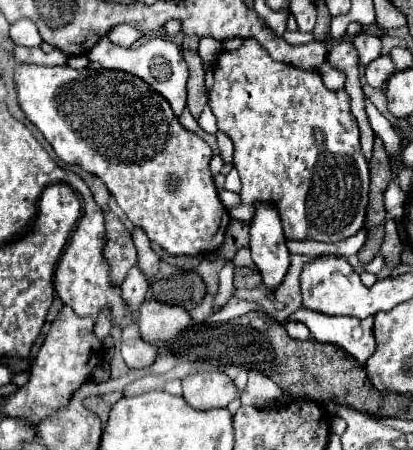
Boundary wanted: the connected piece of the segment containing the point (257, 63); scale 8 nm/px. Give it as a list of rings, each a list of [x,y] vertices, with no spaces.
[[[246,37],[242,41],[242,45],[234,51],[222,51],[216,59],[214,65],[214,87],[210,93],[210,107],[214,117],[218,119],[218,129],[224,131],[232,141],[234,141],[234,167],[240,173],[242,179],[242,191],[240,191],[240,199],[242,203],[234,209],[230,209],[230,215],[234,219],[240,221],[250,221],[252,217],[252,203],[256,201],[272,201],[278,205],[280,211],[280,219],[282,219],[282,227],[284,227],[284,235],[286,239],[294,239],[294,241],[322,241],[322,243],[338,243],[346,237],[352,237],[356,231],[362,229],[364,225],[364,215],[366,215],[366,205],[368,205],[368,187],[370,187],[370,171],[368,171],[368,163],[360,151],[360,131],[358,131],[358,123],[356,117],[350,111],[350,97],[348,93],[342,91],[328,91],[320,79],[318,71],[304,71],[298,67],[290,67],[288,63],[278,63],[274,61],[268,51],[254,41],[254,37]]]

